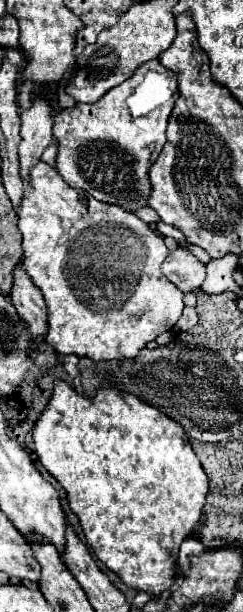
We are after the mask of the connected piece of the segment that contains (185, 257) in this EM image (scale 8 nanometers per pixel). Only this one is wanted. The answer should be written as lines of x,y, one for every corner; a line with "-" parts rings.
181,248
167,256
167,260
163,262
163,272
183,292
199,290
207,276
205,266
191,252

